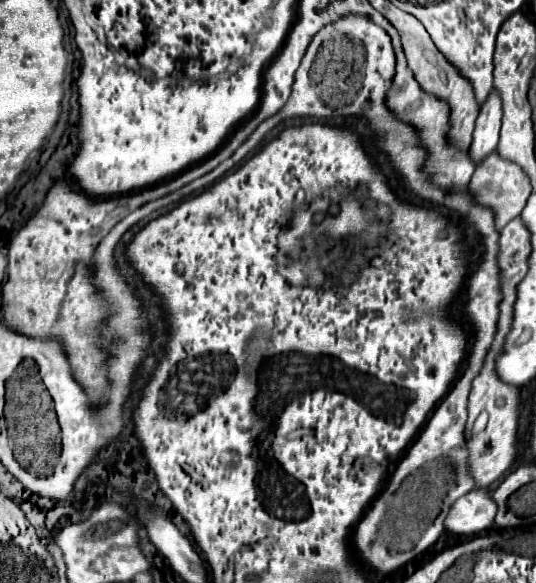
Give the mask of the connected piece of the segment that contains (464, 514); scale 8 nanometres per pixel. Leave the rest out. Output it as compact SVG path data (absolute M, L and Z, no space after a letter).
M478 487L470 493L466 493L464 497L460 497L446 519L446 531L456 533L456 535L474 535L474 533L482 533L486 529L490 529L494 525L494 517L496 517L496 503L492 501L492 489L490 487Z

